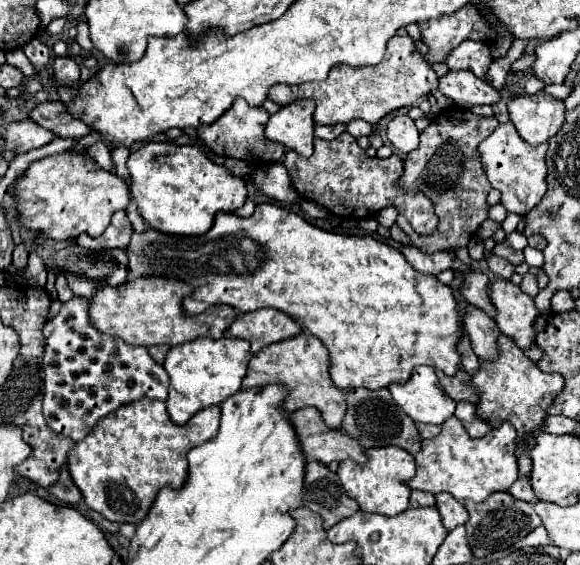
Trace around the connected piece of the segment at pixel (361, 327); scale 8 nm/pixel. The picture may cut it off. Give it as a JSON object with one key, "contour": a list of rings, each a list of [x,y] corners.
{"contour":[[[260,203],[250,217],[238,217],[234,213],[218,213],[214,227],[196,237],[164,235],[148,229],[146,233],[132,235],[126,249],[130,281],[136,277],[174,277],[186,279],[194,287],[192,297],[206,301],[208,305],[226,303],[236,311],[248,313],[262,307],[274,307],[298,319],[306,331],[322,339],[330,351],[330,375],[336,387],[366,387],[382,389],[392,383],[406,383],[412,369],[428,365],[440,369],[446,375],[454,375],[460,369],[462,355],[458,341],[462,339],[462,315],[454,289],[438,281],[436,275],[424,275],[416,271],[392,245],[378,241],[372,235],[338,235],[310,225],[294,211],[280,205]]]}

